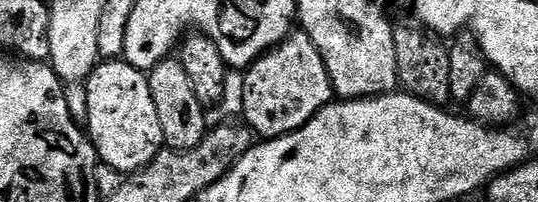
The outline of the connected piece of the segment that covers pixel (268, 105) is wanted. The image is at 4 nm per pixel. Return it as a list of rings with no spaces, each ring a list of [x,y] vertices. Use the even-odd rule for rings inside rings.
[[[299,29],[246,68],[241,119],[260,140],[276,139],[304,127],[332,99],[325,61],[321,61],[321,53],[306,31]]]

